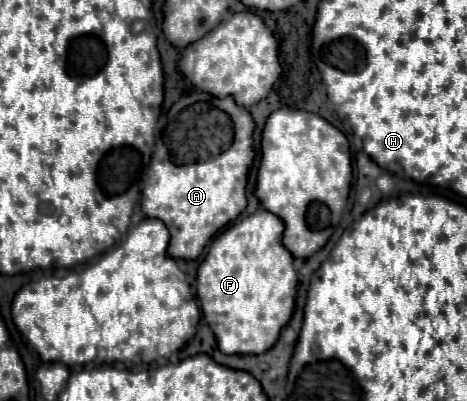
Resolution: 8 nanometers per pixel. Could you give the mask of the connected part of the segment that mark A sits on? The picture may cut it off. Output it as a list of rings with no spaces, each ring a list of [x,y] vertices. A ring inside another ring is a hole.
[[[193,91],[189,95],[183,95],[167,111],[167,125],[155,143],[155,153],[151,157],[151,165],[143,183],[141,211],[145,217],[159,219],[167,225],[171,233],[171,241],[167,247],[169,257],[183,261],[197,259],[205,245],[217,235],[217,231],[245,209],[247,173],[255,155],[251,133],[253,119],[249,111],[245,107],[239,107],[231,97],[219,99],[207,93]]]

